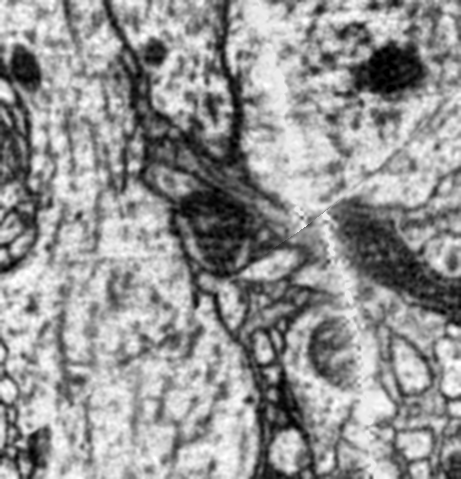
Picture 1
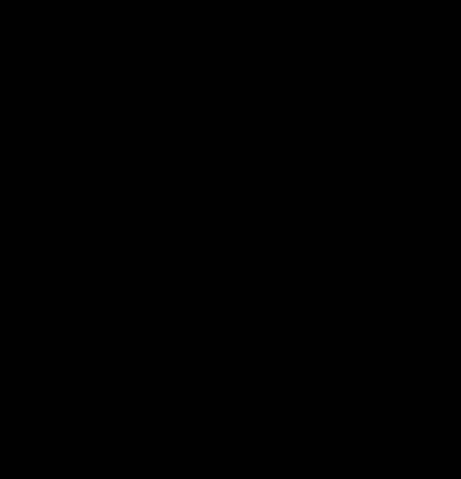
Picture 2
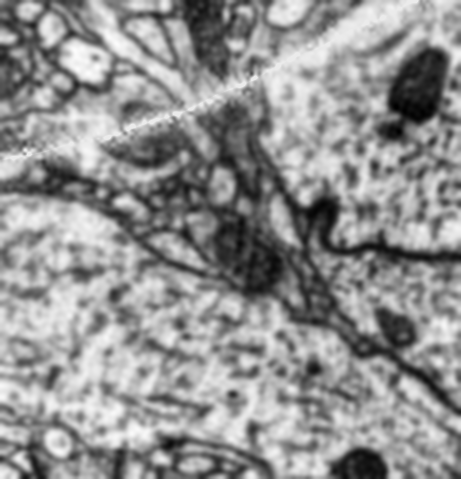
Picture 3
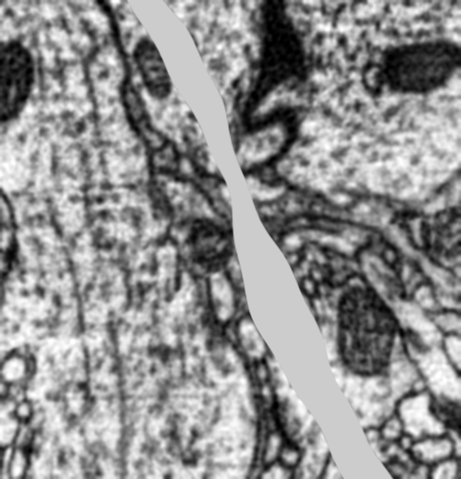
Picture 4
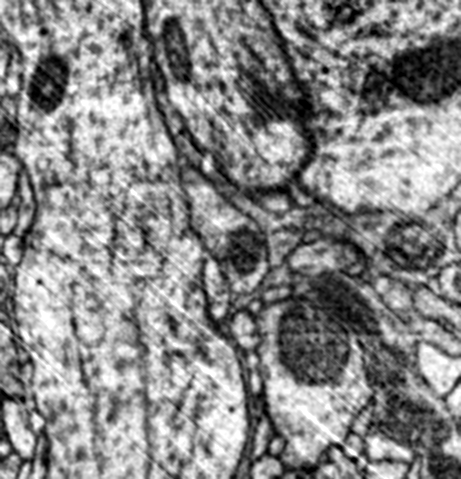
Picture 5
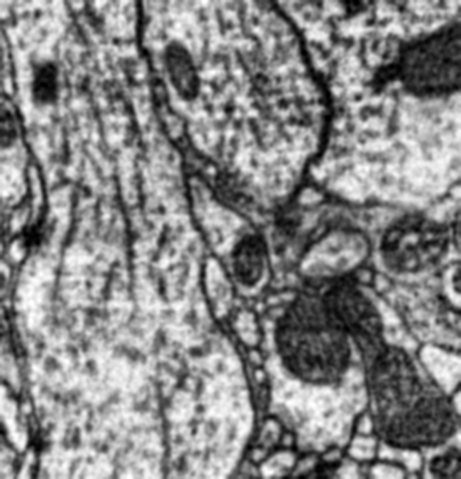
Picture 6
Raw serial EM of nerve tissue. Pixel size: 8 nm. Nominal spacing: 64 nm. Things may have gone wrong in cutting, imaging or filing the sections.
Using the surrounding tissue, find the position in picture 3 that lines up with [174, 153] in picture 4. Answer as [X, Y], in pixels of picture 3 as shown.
[320, 296]

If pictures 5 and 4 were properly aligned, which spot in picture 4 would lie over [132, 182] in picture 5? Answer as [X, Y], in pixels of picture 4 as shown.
[107, 194]

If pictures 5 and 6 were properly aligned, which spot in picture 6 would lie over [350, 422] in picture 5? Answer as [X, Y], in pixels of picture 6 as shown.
[355, 420]

